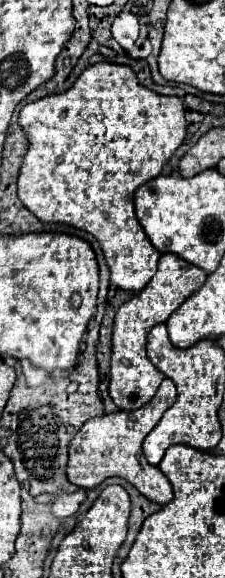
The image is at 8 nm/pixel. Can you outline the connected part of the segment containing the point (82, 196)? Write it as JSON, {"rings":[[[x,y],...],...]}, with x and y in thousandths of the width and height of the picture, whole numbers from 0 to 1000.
{"rings":[[[449,106],[449,109],[422,109],[404,116],[387,116],[351,133],[342,140],[324,144],[324,151],[271,164],[218,164],[200,171],[173,171],[156,178],[129,178],[93,189],[84,196],[84,216],[102,220],[111,227],[111,237],[120,237],[120,261],[102,268],[102,285],[93,285],[93,299],[84,299],[84,341],[102,348],[102,355],[191,386],[289,386],[289,389],[316,389],[316,393],[351,393],[387,403],[404,403],[458,427],[458,438],[467,438],[467,448],[476,448],[476,458],[493,465],[493,486],[529,497],[529,500],[556,500],[556,503],[627,503],[662,486],[671,479],[689,476],[698,469],[698,452],[716,445],[716,438],[671,424],[671,417],[653,413],[636,393],[618,389],[609,375],[600,375],[600,362],[591,362],[591,334],[609,324],[627,324],[636,317],[653,317],[662,310],[716,303],[716,292],[724,285],[751,279],[751,272],[787,261],[787,254],[813,247],[822,240],[822,230],[831,230],[831,209],[822,209],[822,182],[796,168],[733,168],[733,164],[698,164],[689,157],[636,151],[618,140],[609,140],[609,130],[582,116],[564,112],[511,112],[511,109],[476,109],[476,106]]]}

